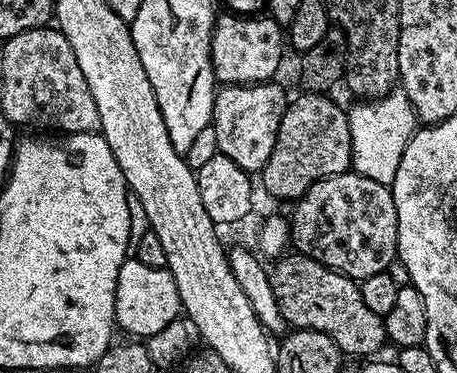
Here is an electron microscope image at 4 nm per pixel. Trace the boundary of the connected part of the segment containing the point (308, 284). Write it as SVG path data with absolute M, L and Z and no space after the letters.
M302 253L279 257L269 269L269 281L281 316L289 327L312 329L328 334L341 351L350 357L370 356L387 347L385 319L369 310L360 294L359 283L350 276L324 267Z

